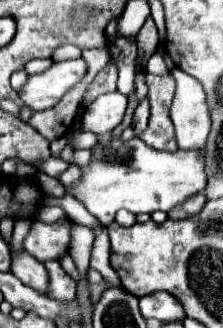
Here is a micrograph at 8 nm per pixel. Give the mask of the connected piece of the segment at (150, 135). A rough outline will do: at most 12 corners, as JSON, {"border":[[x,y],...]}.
{"border":[[146,73],[150,121],[138,135],[160,151],[176,151],[170,105],[174,77]]}

